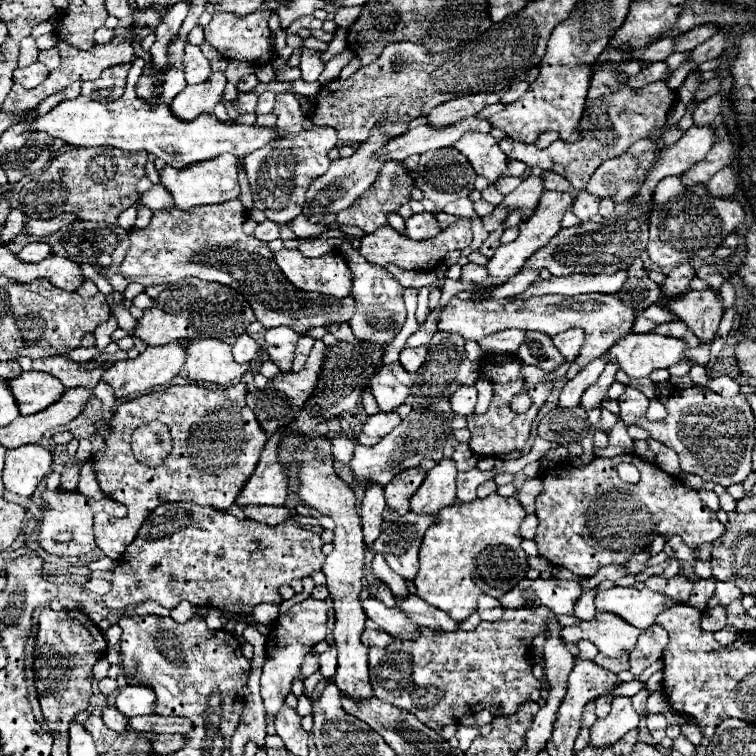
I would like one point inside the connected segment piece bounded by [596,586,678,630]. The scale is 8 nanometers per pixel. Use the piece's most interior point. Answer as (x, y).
(640, 607)

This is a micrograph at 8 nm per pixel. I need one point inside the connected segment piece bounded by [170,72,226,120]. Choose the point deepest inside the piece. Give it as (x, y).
(192, 100)

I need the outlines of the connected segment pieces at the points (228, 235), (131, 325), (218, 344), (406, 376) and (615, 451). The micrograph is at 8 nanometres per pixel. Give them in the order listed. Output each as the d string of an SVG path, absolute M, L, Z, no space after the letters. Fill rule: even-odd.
M238 200L194 206L190 210L174 206L170 210L154 212L150 226L130 230L130 250L120 266L120 274L128 282L138 282L142 286L174 284L186 276L226 284L250 298L254 316L266 330L272 326L290 326L298 334L306 334L306 330L314 326L350 322L356 312L356 302L352 302L350 296L332 298L290 284L274 264L268 246L242 232L244 220L246 210Z
M118 306L116 312L114 312L114 316L116 316L116 320L118 320L118 328L126 330L128 334L134 332L134 328L136 328L136 318L132 318L132 314L130 314L124 306Z
M194 340L188 344L188 358L180 376L194 382L210 382L216 386L226 386L232 380L244 376L250 364L238 364L232 358L232 348L222 340Z
M400 362L384 366L370 380L370 388L378 402L380 412L394 412L398 406L402 406L412 386L414 386L414 374L406 372Z
M622 420L614 424L614 428L608 434L608 440L610 440L608 448L594 450L596 456L608 456L608 458L612 458L612 456L618 456L618 454L634 454L634 442L626 434L626 424Z

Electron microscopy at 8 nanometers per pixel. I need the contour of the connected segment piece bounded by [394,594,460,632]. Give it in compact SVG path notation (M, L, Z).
M408 594L404 598L394 596L396 606L408 616L408 620L416 626L442 630L442 632L458 632L458 622L452 620L446 612L440 612L438 608L432 608L424 600L420 600L416 594Z

